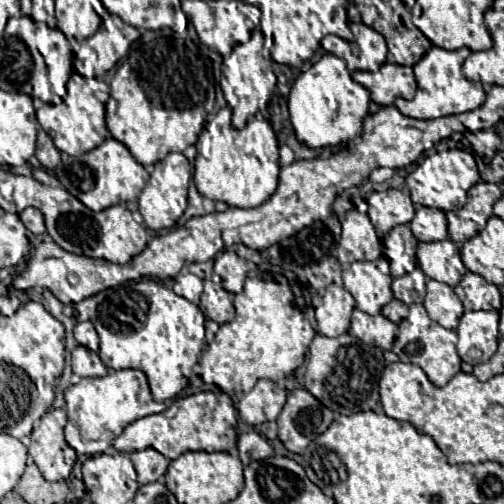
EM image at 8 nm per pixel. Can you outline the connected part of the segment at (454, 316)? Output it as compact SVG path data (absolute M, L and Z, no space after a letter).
M432 278L426 280L424 308L428 316L444 328L456 328L460 316L464 314L462 302L454 294L454 288Z

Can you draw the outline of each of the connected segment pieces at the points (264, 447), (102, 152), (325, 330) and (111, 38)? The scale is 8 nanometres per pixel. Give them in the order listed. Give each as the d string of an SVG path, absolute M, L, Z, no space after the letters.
M248 432L248 434L238 434L236 438L236 448L240 454L240 460L244 466L248 466L254 460L264 460L268 456L272 456L272 448L270 444L256 432Z
M106 138L98 148L86 152L82 156L62 154L60 180L72 196L76 196L90 210L100 212L114 204L136 200L148 182L148 172L144 170L142 164L138 164L134 160L130 150L122 142L118 142L114 138Z
M330 284L322 294L322 304L316 308L318 332L324 336L340 336L350 328L354 298L342 286Z
M110 15L101 24L100 30L88 38L88 44L98 54L96 76L83 76L86 78L102 76L108 72L120 58L127 56L132 43L140 37L136 28L124 23L117 16Z

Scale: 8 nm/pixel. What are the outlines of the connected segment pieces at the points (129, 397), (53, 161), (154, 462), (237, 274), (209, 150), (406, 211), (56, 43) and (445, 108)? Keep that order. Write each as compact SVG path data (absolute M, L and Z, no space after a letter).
M112 370L100 378L80 378L78 384L64 390L64 400L68 408L68 424L64 428L66 442L78 454L88 456L104 452L130 422L166 410L166 404L152 398L142 370Z
M40 128L38 130L38 148L36 148L36 158L40 160L40 164L48 170L54 170L60 164L60 152L54 146L54 142L50 140L50 136Z
M154 448L132 452L130 458L132 458L132 464L138 472L138 484L150 484L150 482L160 480L166 474L166 468L170 464L170 460L166 460Z
M224 250L218 252L214 258L214 272L222 278L222 284L228 292L238 294L244 288L244 280L246 274L255 267L253 263L240 258L236 252L232 250Z
M220 108L202 128L194 162L194 184L204 198L226 202L236 208L256 208L264 204L278 186L278 140L266 120L252 120L246 128L236 130L230 124L230 108Z
M384 190L372 192L368 198L368 216L378 234L388 234L398 224L408 224L414 218L414 204L408 192Z
M35 22L34 44L46 62L48 82L52 88L52 100L46 104L65 102L66 84L72 74L72 50L65 35L58 28L50 28L44 23Z
M432 48L430 52L426 52L426 56L422 56L422 60L418 64L414 64L414 74L418 80L418 92L412 100L404 100L404 98L396 98L394 106L410 118L440 118L440 116L450 116L450 114L462 114L468 110L478 108L486 94L482 90L482 84L470 82L466 80L466 76L462 74L462 64L468 58L470 50L468 48L460 48L460 50L444 50L444 48Z

